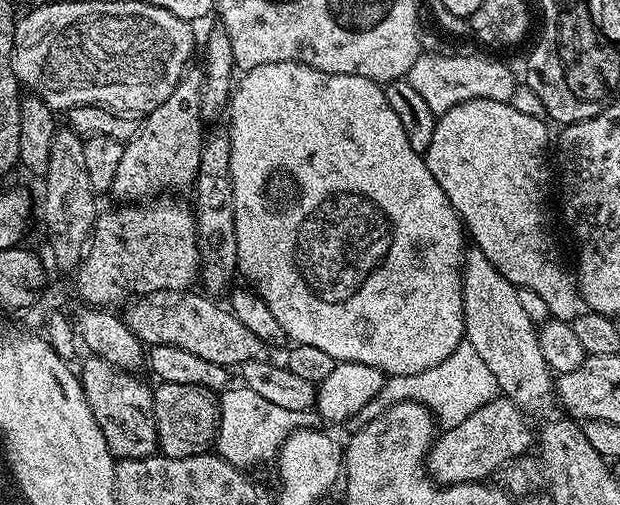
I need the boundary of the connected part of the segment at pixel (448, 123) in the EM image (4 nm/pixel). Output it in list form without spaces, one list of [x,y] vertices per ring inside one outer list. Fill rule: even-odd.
[[[469,99],[460,105],[454,105],[449,111],[438,114],[435,130],[433,131],[433,143],[429,143],[425,154],[425,160],[429,171],[433,175],[433,179],[437,179],[437,183],[441,187],[441,191],[445,191],[445,195],[449,199],[451,206],[459,212],[459,219],[463,222],[466,232],[473,240],[474,248],[481,250],[485,255],[485,259],[489,259],[489,263],[493,263],[493,267],[497,267],[497,271],[501,271],[501,275],[505,275],[505,279],[509,279],[509,283],[513,283],[521,289],[528,289],[537,295],[541,295],[541,299],[545,299],[545,307],[548,314],[557,321],[571,321],[578,313],[584,312],[585,306],[583,298],[579,296],[579,283],[574,272],[566,273],[563,265],[559,262],[559,257],[555,254],[555,241],[551,238],[551,233],[547,230],[547,217],[543,212],[547,209],[547,169],[543,166],[543,152],[547,149],[547,125],[548,122],[542,117],[534,117],[527,115],[522,111],[517,111],[506,101],[494,101],[493,99]]]

